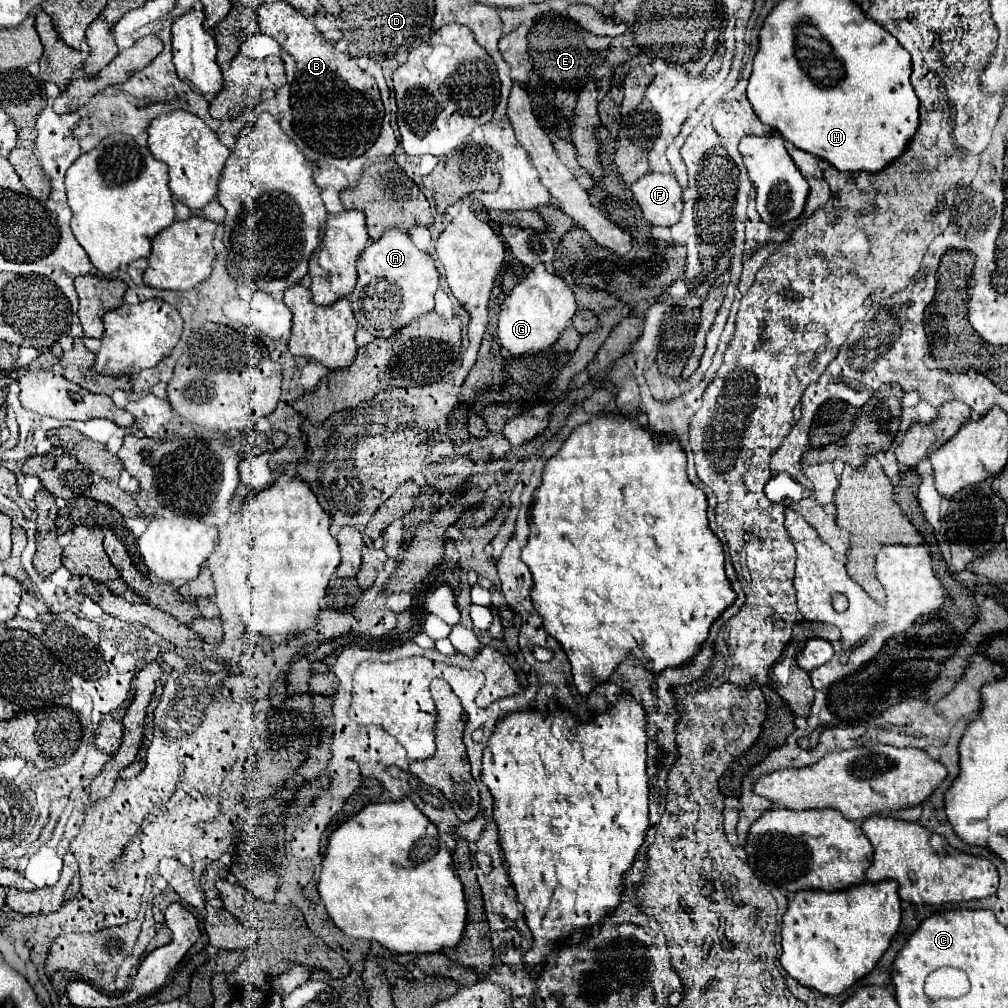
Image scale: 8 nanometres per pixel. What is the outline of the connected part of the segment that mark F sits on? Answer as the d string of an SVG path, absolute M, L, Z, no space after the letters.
M648 172L632 182L630 190L650 224L672 226L680 220L682 188L672 174Z

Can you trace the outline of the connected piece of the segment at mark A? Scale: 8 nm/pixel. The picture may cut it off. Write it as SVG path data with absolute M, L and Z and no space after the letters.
M388 228L378 240L364 248L356 266L358 284L350 294L350 304L358 326L366 328L372 336L388 338L394 334L394 330L400 330L434 308L438 270L434 260L416 248L408 232L400 228Z

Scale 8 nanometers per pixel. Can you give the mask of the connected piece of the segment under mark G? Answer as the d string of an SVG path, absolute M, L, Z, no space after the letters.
M536 264L530 274L512 288L498 312L498 340L500 346L514 356L536 354L552 346L560 332L568 326L570 318L576 312L574 292L568 288L564 278L550 272L544 264Z

